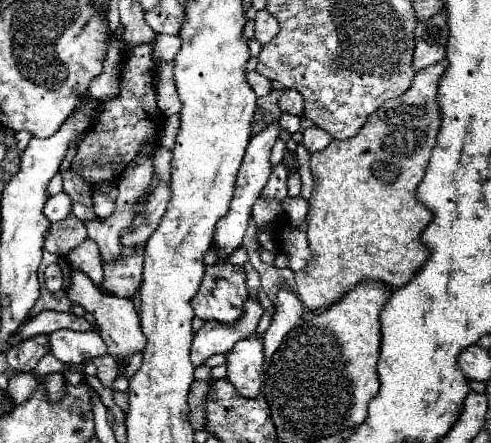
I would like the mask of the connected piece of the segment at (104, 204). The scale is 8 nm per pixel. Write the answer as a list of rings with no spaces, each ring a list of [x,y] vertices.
[[[101,187],[97,195],[93,195],[93,205],[95,205],[95,215],[105,219],[113,213],[113,199],[117,197],[117,187]]]

